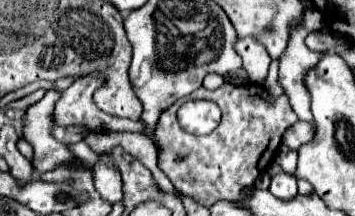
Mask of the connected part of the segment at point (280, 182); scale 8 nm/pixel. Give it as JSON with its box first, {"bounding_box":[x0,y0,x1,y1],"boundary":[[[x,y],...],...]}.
{"bounding_box":[269,172,297,200],"boundary":[[[287,172],[275,174],[271,178],[269,190],[273,192],[273,196],[279,196],[281,200],[289,200],[289,198],[293,198],[297,194],[297,176],[287,174]]]}

